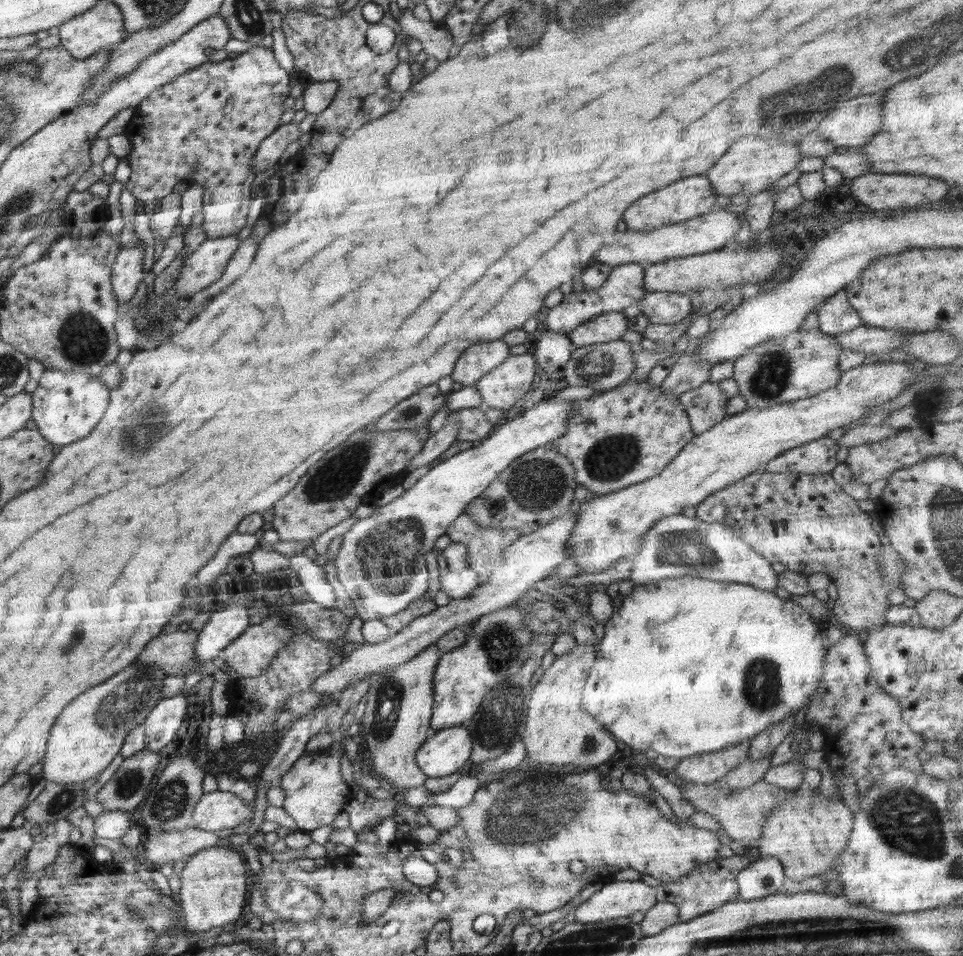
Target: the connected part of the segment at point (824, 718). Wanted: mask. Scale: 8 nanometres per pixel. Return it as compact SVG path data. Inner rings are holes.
M846 630L844 638L833 644L826 650L823 675L820 679L819 688L811 696L806 706L807 715L805 723L811 726L826 726L826 730L832 734L832 738L840 746L838 752L844 752L840 756L848 756L852 760L870 760L874 754L882 754L888 748L892 750L892 764L884 764L880 770L836 770L833 772L835 778L846 774L853 776L856 780L858 792L861 794L876 780L882 773L898 767L909 768L917 773L924 773L922 762L917 754L924 751L924 743L928 740L921 734L912 732L912 729L904 723L901 717L901 706L896 698L888 694L877 681L870 663L868 662L863 636ZM852 752L852 754L846 754Z

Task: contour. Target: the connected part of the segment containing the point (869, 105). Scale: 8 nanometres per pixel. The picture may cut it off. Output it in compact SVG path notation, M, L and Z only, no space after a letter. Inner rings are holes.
M876 92L833 105L826 111L815 133L830 141L836 149L868 144L881 125L882 96L884 92Z

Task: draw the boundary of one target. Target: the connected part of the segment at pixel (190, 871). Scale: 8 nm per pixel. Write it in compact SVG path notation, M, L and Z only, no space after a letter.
M217 845L188 858L180 881L182 888L177 896L180 915L184 916L187 924L184 932L191 934L234 922L245 905L244 896L248 893L246 885L251 883L251 876L247 864L235 847Z

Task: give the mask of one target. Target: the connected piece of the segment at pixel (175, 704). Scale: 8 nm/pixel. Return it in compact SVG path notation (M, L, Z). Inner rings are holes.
M182 692L163 698L156 704L142 724L148 750L158 753L158 750L174 740L185 719L187 704L187 698Z

